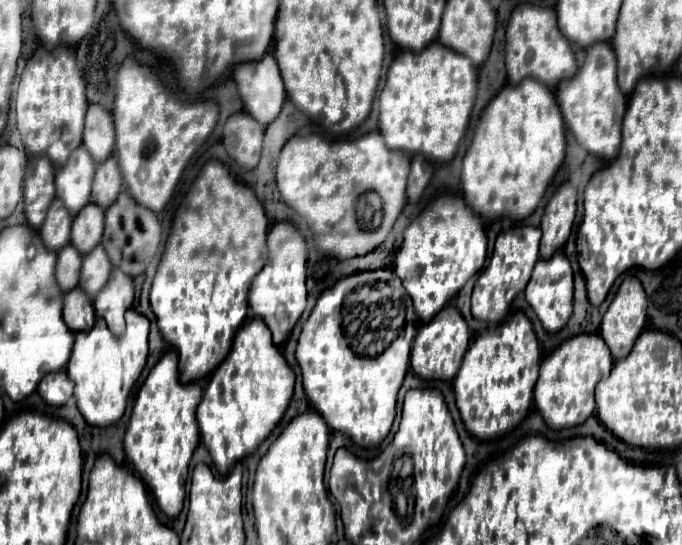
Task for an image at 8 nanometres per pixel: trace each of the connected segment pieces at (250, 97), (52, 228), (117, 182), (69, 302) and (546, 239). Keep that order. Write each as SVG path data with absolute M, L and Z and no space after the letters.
M266 54L256 64L238 64L232 78L236 80L244 110L262 126L272 124L286 100L284 82L274 56Z
M56 198L52 202L52 208L48 210L44 228L40 228L44 246L52 252L60 252L70 242L70 226L72 226L72 216L64 208L64 204L60 204L60 200Z
M110 156L104 164L96 168L94 176L94 186L92 186L92 202L98 204L102 210L108 210L122 188L122 174L116 164L116 158Z
M74 288L64 296L64 322L72 332L88 332L96 322L94 302L84 296L80 288Z
M564 182L554 196L550 198L544 216L542 216L542 242L540 242L540 258L548 260L554 252L558 252L570 232L576 218L576 188L570 182Z

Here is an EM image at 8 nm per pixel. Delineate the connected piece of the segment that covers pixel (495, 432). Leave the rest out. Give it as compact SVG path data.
M522 312L512 314L508 324L500 324L500 328L478 336L474 344L470 344L454 380L456 406L466 430L480 440L512 432L532 406L532 388L538 378L538 366L540 346L530 320Z

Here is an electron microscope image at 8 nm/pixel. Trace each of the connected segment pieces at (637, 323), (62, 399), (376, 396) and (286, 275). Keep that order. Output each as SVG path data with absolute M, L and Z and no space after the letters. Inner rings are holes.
M628 276L620 284L600 326L600 334L608 344L612 358L614 360L626 358L632 352L634 342L644 332L644 328L646 328L646 294L638 278Z
M50 372L38 384L38 394L50 406L64 406L72 398L74 384L68 380L66 372Z
M352 274L322 292L308 322L302 328L296 360L302 370L304 392L312 408L326 420L326 424L332 430L348 436L360 448L376 448L392 428L396 416L396 398L408 372L408 356L418 324L416 318L408 318L408 308L402 306L404 320L408 320L408 324L404 326L402 322L402 328L398 326L398 338L388 346L388 350L376 358L362 354L354 356L354 350L350 350L346 342L348 336L340 328L340 308L344 304L344 296L364 284L370 284L370 280L362 274Z
M276 222L268 234L268 262L252 280L248 306L254 318L262 318L272 332L274 346L282 346L306 308L306 242L290 222Z

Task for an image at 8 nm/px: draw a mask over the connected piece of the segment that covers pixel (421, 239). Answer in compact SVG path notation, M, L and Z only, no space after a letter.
M442 196L426 206L406 228L404 244L396 254L394 274L408 290L422 322L430 322L448 306L462 286L482 270L486 262L486 232L482 220L458 196Z

